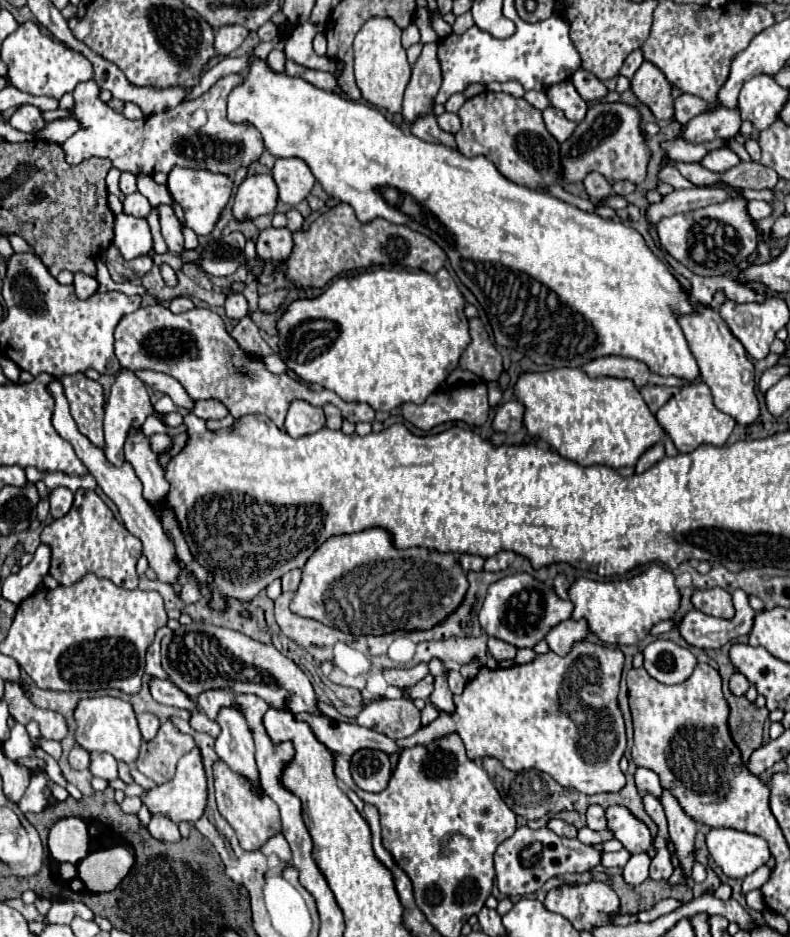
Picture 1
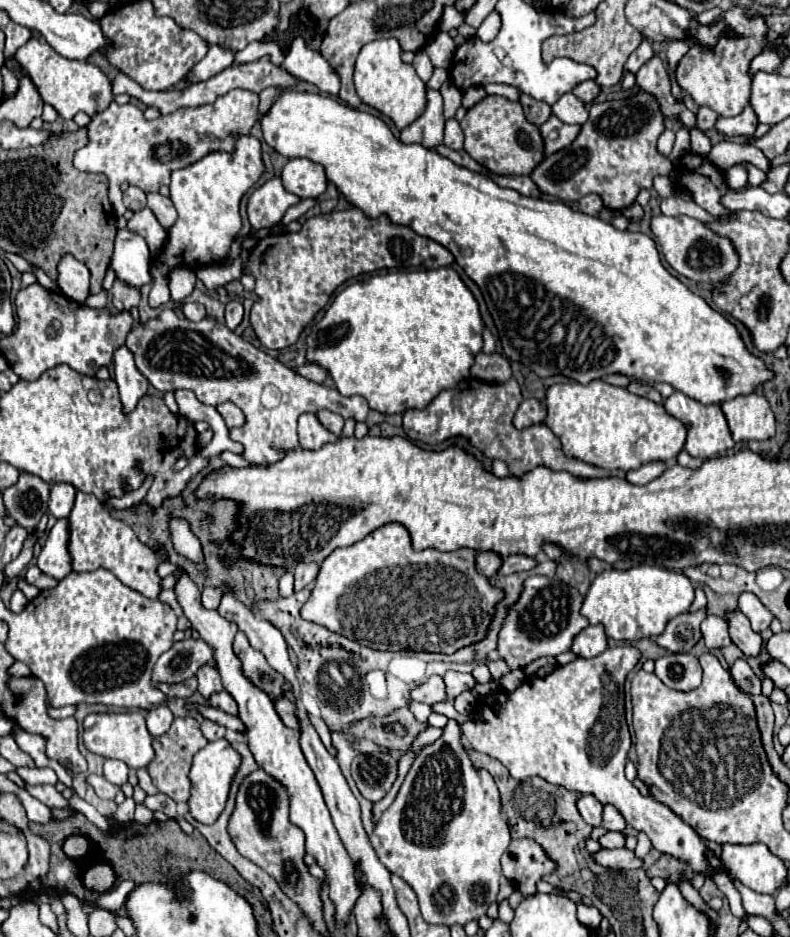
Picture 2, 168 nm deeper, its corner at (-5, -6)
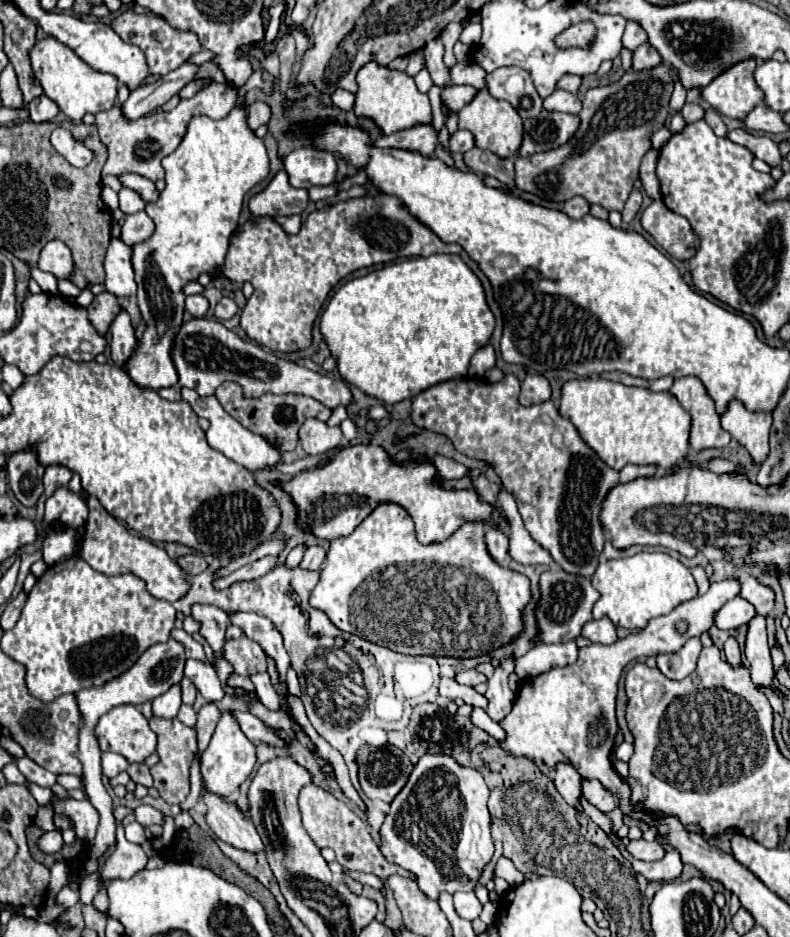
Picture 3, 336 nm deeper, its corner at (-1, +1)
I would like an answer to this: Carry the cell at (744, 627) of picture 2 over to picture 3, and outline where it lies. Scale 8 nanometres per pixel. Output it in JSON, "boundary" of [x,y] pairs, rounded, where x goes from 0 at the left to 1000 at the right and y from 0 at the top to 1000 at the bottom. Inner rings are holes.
{"boundary":[[[957,657],[947,668],[944,702],[949,707],[949,721],[954,732],[980,736],[980,711],[975,702],[975,689],[970,685],[967,657]]]}

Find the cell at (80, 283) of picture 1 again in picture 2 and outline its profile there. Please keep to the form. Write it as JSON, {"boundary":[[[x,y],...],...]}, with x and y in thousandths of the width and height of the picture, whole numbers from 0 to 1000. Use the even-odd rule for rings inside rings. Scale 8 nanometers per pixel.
{"boundary":[[[84,272],[76,283],[73,283],[76,296],[73,296],[73,304],[78,308],[78,313],[96,321],[96,323],[106,323],[109,317],[114,315],[114,289],[106,281],[101,281],[99,276]]]}

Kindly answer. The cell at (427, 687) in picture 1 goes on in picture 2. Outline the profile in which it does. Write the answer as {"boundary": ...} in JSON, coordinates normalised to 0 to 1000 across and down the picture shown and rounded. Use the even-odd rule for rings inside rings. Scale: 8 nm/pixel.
{"boundary":[[[567,716],[562,723],[562,729],[565,729],[565,737],[567,737],[567,746],[577,746],[585,737],[592,737],[592,735],[600,735],[603,727],[597,720],[592,718],[577,718],[577,716]]]}

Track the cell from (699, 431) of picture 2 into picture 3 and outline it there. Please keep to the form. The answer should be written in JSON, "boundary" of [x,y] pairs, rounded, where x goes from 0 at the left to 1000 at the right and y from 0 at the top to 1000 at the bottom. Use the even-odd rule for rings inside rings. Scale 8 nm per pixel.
{"boundary":[[[866,401],[853,408],[848,420],[858,425],[866,438],[876,444],[876,461],[873,461],[873,478],[916,478],[924,472],[924,463],[914,459],[911,444],[904,438],[904,429],[896,423],[891,410],[881,401]]]}

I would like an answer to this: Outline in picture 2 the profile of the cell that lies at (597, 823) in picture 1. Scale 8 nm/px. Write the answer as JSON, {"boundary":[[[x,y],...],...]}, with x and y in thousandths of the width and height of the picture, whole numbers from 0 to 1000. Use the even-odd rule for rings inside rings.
{"boundary":[[[737,848],[732,853],[732,866],[734,866],[737,874],[744,880],[749,880],[749,883],[759,883],[759,878],[762,878],[762,874],[759,874],[762,863],[765,863],[765,859],[754,851],[749,851],[749,848]]]}

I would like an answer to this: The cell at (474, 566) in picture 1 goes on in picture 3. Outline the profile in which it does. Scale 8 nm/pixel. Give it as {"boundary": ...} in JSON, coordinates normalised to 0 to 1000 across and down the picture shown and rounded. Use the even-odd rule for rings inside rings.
{"boundary":[[[615,561],[615,583],[618,589],[623,591],[623,596],[635,602],[638,596],[643,593],[643,572],[638,566],[628,564],[628,561]]]}

